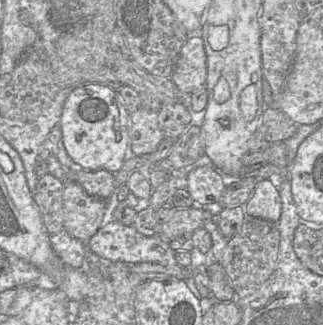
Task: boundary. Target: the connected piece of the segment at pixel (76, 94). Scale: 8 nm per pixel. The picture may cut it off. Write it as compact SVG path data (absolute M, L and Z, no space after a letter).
M101 84L79 86L68 95L59 122L64 147L76 167L116 174L130 146L130 114L118 93Z

